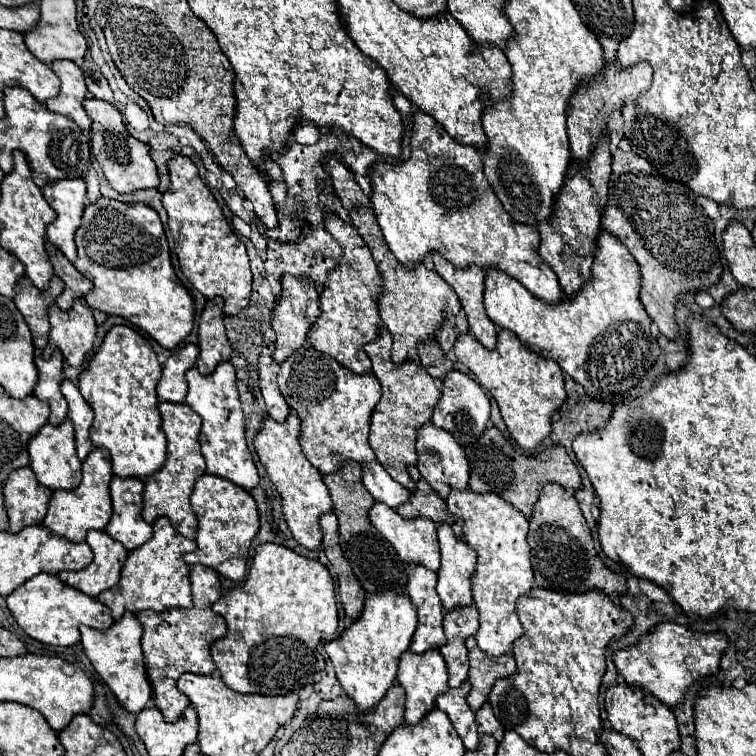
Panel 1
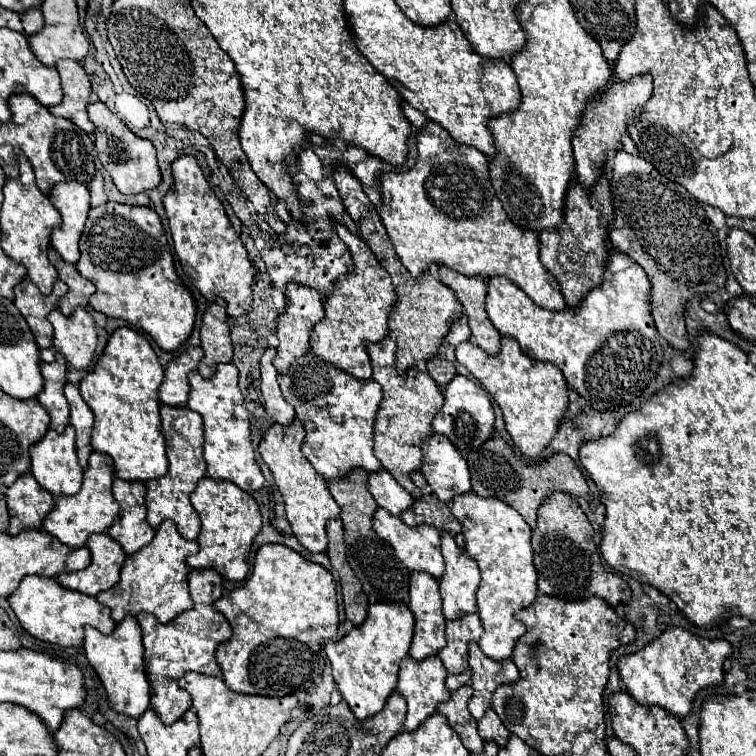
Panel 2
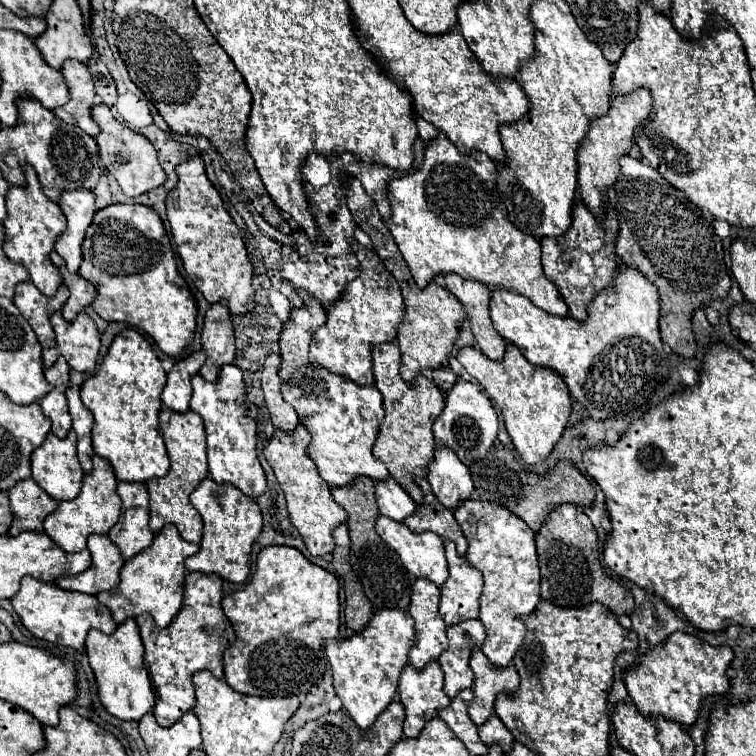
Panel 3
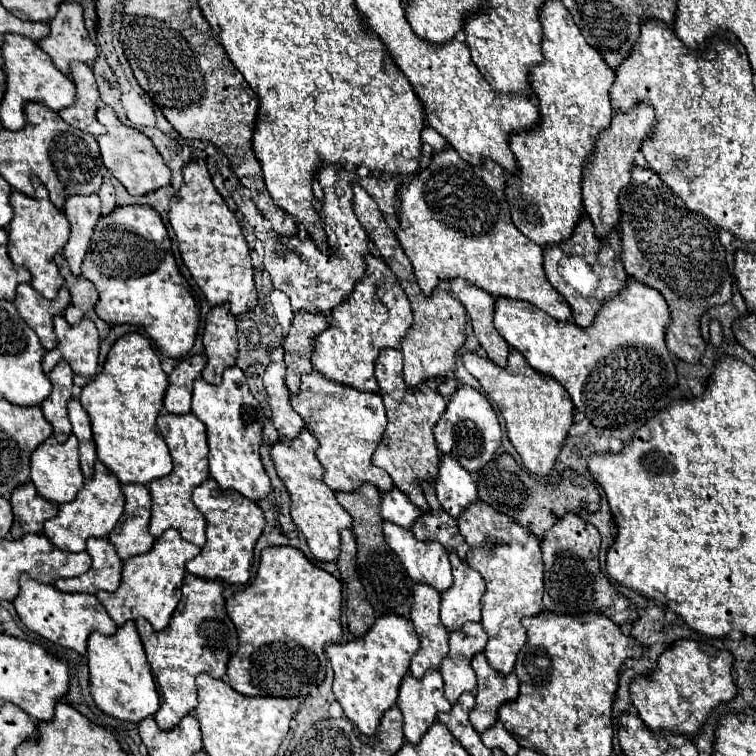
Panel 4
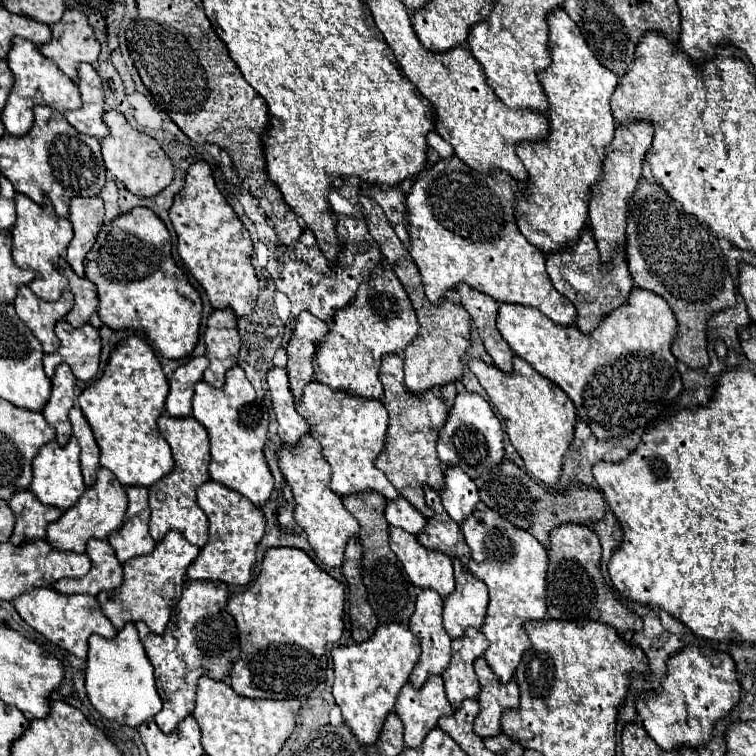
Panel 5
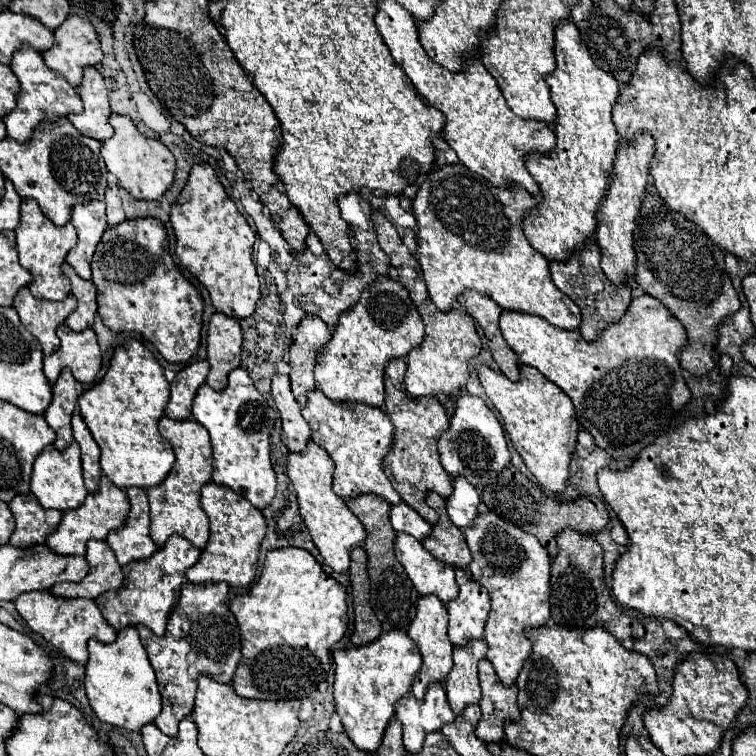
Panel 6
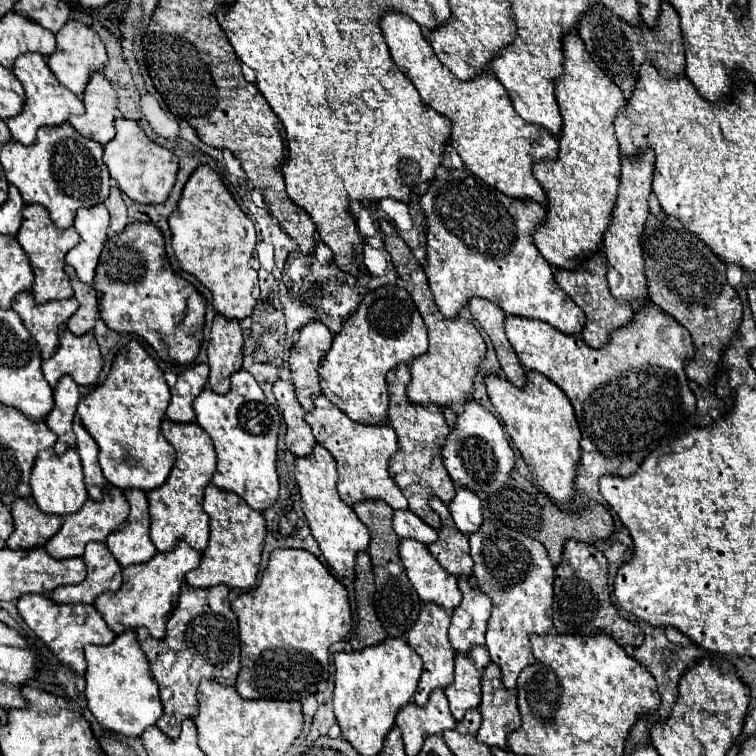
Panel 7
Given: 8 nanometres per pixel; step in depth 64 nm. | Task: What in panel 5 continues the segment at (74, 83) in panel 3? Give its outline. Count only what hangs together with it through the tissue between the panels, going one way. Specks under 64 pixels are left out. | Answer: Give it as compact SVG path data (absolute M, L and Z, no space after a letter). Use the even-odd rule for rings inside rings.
M78 64L78 88L82 96L82 106L78 110L64 112L66 120L82 134L96 138L108 136L108 128L102 124L104 112L104 90L98 72L90 64Z

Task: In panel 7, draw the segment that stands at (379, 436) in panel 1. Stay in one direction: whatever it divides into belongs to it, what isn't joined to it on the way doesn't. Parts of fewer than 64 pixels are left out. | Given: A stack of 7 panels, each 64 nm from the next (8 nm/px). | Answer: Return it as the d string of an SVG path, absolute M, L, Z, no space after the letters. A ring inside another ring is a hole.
M398 364L398 368L390 370L386 376L388 392L390 392L390 406L388 406L388 422L396 430L398 436L398 450L394 454L394 460L390 460L390 476L398 484L398 488L404 492L408 500L408 508L422 518L426 524L430 524L434 530L440 528L440 516L430 508L428 500L432 496L438 496L444 504L448 504L454 498L456 486L450 480L442 460L440 460L440 450L442 444L446 442L446 436L450 432L442 408L438 404L414 404L408 394L406 386L410 382L410 370L408 364Z

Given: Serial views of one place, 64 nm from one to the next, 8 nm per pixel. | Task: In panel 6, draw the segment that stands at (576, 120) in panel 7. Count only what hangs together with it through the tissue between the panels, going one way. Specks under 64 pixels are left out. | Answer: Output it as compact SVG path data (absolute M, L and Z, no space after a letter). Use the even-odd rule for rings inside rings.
M570 18L554 28L556 70L546 74L550 98L556 106L556 146L540 154L526 156L526 168L540 188L540 200L534 212L524 214L526 240L548 260L568 260L592 236L598 224L596 210L610 186L612 164L618 150L618 134L612 122L612 104L618 98L614 76L598 68L582 42L582 36Z

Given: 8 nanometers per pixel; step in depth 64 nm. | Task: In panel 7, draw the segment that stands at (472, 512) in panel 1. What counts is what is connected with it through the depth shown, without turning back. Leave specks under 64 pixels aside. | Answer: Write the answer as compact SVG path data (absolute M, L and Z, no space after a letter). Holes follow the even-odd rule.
M484 520L482 528L468 534L468 540L470 556L474 560L474 578L494 604L486 630L490 660L500 666L502 684L514 688L522 668L534 662L528 636L552 630L554 564L550 562L542 542L508 528L500 520Z

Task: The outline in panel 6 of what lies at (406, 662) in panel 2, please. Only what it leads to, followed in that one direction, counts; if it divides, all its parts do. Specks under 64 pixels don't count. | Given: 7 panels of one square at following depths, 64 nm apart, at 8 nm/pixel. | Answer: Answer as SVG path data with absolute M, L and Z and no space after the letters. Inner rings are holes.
M440 682L430 684L422 700L414 700L412 692L402 696L396 704L394 716L404 726L404 746L412 754L420 752L426 734L440 730L442 724L456 718Z

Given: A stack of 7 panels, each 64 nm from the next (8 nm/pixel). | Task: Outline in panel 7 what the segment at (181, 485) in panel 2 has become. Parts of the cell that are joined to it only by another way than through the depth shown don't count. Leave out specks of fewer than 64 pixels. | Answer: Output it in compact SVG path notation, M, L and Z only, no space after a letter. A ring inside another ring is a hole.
M168 418L162 422L162 434L176 450L176 464L168 480L148 492L152 520L150 538L158 552L172 550L176 540L184 540L192 548L202 552L208 546L208 514L202 510L202 498L204 488L210 484L212 474L216 470L216 454L212 448L212 440L196 422L178 424Z

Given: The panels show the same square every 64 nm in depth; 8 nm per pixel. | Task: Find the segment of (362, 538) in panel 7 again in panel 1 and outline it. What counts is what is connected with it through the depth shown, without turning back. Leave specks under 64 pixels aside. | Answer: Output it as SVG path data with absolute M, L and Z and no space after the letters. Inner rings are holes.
M290 410L290 416L286 418L286 422L262 418L262 428L254 436L254 450L282 498L284 520L294 536L294 540L310 550L316 550L322 540L322 532L318 528L318 518L326 512L332 512L332 500L330 500L326 484L322 482L320 472L302 454L298 436L300 436L300 420L294 410Z

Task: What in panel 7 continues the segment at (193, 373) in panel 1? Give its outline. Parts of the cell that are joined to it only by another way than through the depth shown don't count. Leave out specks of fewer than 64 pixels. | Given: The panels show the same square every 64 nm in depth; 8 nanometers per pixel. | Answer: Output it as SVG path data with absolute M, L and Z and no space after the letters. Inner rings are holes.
M238 370L230 376L230 390L216 394L204 388L194 400L196 422L208 432L216 450L216 472L212 482L244 498L254 510L264 512L278 498L278 474L276 474L276 442L280 428L280 414L264 398L260 386L246 370Z

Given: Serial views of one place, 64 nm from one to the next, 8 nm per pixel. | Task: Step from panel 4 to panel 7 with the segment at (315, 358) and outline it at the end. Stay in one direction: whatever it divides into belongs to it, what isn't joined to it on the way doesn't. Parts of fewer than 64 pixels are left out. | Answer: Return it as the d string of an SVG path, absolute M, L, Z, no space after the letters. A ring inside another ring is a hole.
M380 286L364 296L342 330L334 336L330 350L318 366L322 394L356 422L386 422L388 386L386 372L396 364L410 364L428 350L424 320L410 294L400 286Z

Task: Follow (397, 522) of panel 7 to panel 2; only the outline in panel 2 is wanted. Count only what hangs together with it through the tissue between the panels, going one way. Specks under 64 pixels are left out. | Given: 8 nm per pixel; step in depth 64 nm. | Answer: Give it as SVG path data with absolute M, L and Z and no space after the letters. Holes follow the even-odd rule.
M386 470L368 474L368 490L378 506L386 508L394 516L400 516L414 502L414 498Z

